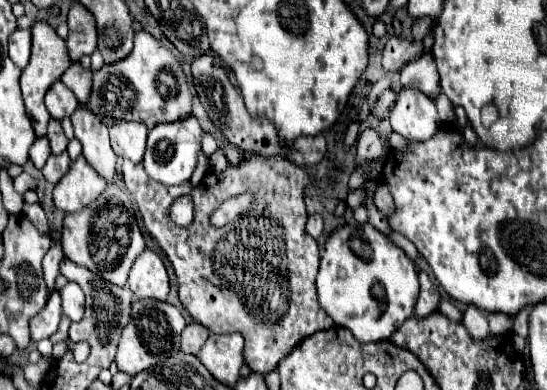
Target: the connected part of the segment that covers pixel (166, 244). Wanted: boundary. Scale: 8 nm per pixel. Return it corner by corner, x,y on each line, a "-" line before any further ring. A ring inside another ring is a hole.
285,152
275,158
263,156
245,156
241,164
229,164
223,172
209,170
201,184
191,184
191,180
183,182
183,186
163,186
147,176
143,164
123,162
123,180
127,184
129,194
139,206
147,232
159,242
161,250
171,260
177,282
179,282
179,300
183,308
215,334
223,332
241,332
245,338
245,362
253,372
267,374
277,368
279,360
285,358
299,342
307,336
327,330
333,326
333,320
317,302
315,290
315,274
319,268
319,248
317,242
305,232
307,210
305,210
305,190
307,184
313,182
313,176
307,168
289,160
-
255,192
257,204
255,208
243,216
237,224
229,224
227,228
213,228
209,224
209,214
215,206
235,194
-
177,196
191,196
195,202
195,220
187,228
177,228
169,218
169,206

